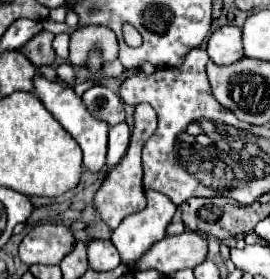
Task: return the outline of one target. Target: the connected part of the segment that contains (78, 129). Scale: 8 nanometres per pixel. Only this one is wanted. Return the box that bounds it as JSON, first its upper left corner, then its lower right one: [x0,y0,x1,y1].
[33,75,107,173]

